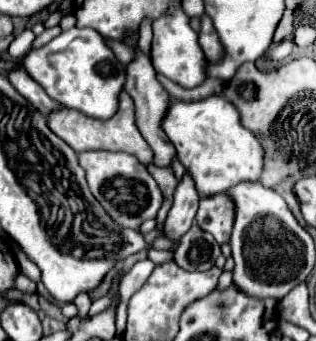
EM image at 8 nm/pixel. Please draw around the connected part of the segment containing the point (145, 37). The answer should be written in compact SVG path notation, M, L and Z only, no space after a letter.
M143 20L141 26L139 28L139 39L138 39L138 46L140 50L150 57L151 54L151 41L153 37L152 32L152 22L151 20Z

